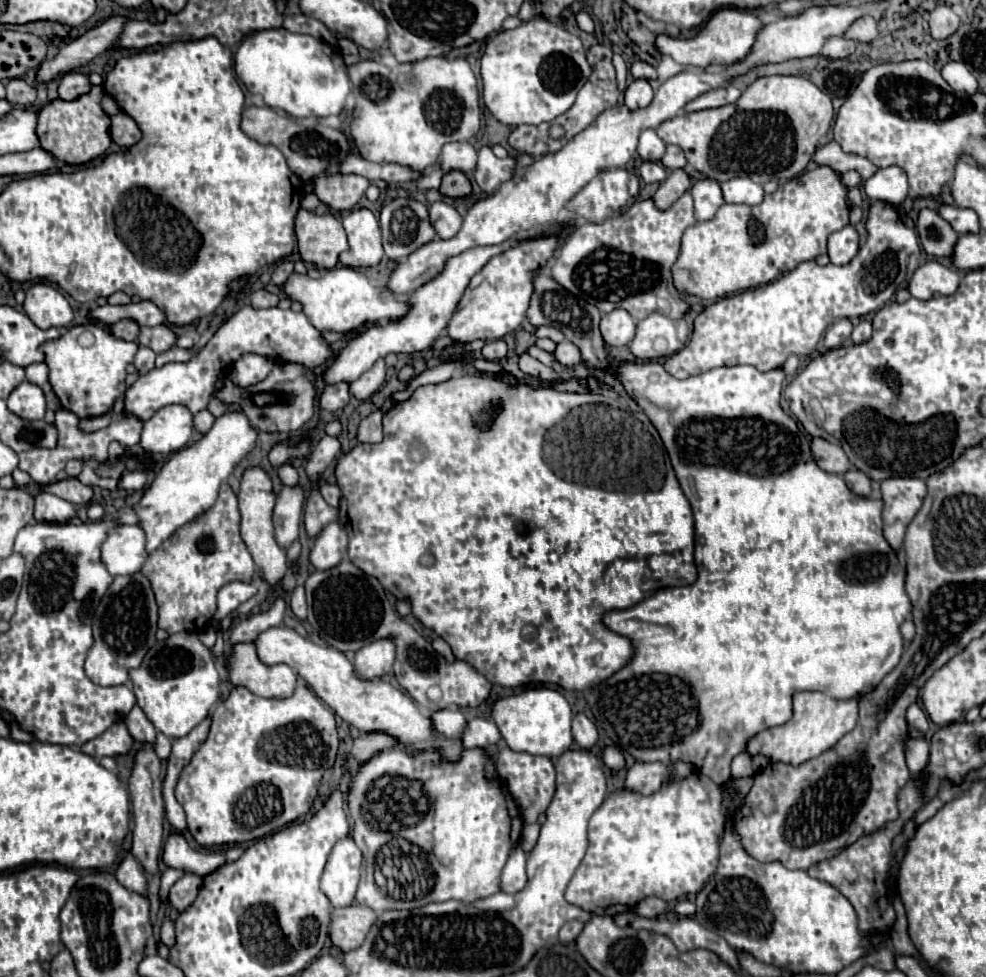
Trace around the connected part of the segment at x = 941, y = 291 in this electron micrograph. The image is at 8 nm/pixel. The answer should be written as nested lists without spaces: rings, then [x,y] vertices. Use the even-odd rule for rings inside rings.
[[[926,261],[910,279],[908,291],[916,299],[930,299],[934,295],[952,295],[958,289],[960,277],[954,269],[944,267],[938,261]]]

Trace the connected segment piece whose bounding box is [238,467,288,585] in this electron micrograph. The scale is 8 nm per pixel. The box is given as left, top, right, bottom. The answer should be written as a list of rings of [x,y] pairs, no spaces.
[[[260,467],[244,471],[240,493],[238,493],[238,503],[240,503],[240,513],[242,513],[242,539],[250,551],[256,567],[262,571],[264,579],[270,585],[278,585],[288,571],[286,549],[282,549],[274,537],[274,523],[272,523],[272,511],[276,505],[274,501],[276,501],[276,495],[272,489],[270,475]]]

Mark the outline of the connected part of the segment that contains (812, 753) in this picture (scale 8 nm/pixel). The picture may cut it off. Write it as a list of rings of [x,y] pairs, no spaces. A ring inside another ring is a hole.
[[[804,691],[794,695],[794,717],[780,725],[770,727],[748,739],[746,753],[752,755],[764,755],[770,761],[782,761],[788,765],[800,765],[802,761],[808,761],[812,757],[818,757],[826,749],[834,747],[838,739],[842,739],[850,729],[854,729],[858,719],[858,701],[836,701],[820,691]]]

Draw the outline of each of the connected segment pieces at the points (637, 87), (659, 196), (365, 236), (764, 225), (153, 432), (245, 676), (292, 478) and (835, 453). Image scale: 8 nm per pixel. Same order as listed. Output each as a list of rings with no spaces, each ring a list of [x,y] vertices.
[[[636,79],[628,85],[628,89],[624,91],[624,103],[626,107],[632,111],[632,109],[640,109],[640,107],[646,107],[650,101],[652,101],[652,87],[646,79]]]
[[[676,169],[668,175],[666,181],[660,183],[658,191],[654,193],[654,205],[658,209],[668,209],[674,201],[678,201],[678,197],[682,197],[682,193],[690,187],[690,179],[688,179],[688,173],[684,169]]]
[[[352,209],[342,217],[346,235],[348,235],[348,249],[340,255],[342,265],[346,267],[374,267],[382,261],[382,237],[378,219],[370,209]]]
[[[816,167],[800,173],[798,177],[782,183],[774,193],[764,195],[760,205],[724,203],[712,219],[694,223],[684,231],[680,255],[672,265],[674,287],[680,293],[684,291],[700,299],[720,299],[736,291],[766,285],[778,279],[782,273],[792,271],[796,265],[824,255],[828,235],[848,225],[848,213],[848,187],[842,183],[840,173],[830,167]]]
[[[166,405],[144,423],[142,447],[168,455],[188,445],[194,435],[194,415],[184,405]]]
[[[236,643],[230,649],[230,653],[224,657],[222,667],[232,685],[242,685],[242,687],[250,689],[254,695],[266,697],[266,699],[286,699],[294,693],[296,683],[298,683],[296,673],[288,665],[264,665],[258,659],[254,643]]]
[[[282,465],[282,467],[278,467],[278,475],[280,475],[280,479],[282,479],[284,485],[296,487],[296,483],[298,483],[298,473],[296,473],[296,469],[294,469],[292,465]]]
[[[814,437],[812,439],[812,453],[816,457],[816,463],[820,469],[830,471],[830,473],[846,473],[846,469],[850,469],[850,461],[846,457],[846,453],[842,451],[840,445],[834,445],[822,437]]]

